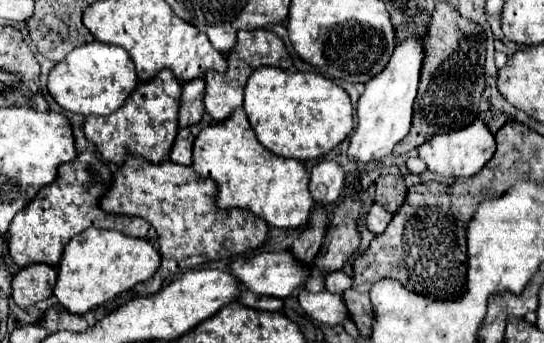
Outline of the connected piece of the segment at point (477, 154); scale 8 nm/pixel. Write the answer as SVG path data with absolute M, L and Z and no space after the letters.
M475 120L471 126L463 130L429 138L425 144L421 144L417 152L419 152L419 158L427 164L429 172L443 178L467 178L477 174L495 154L495 136L489 132L489 128L481 120Z

